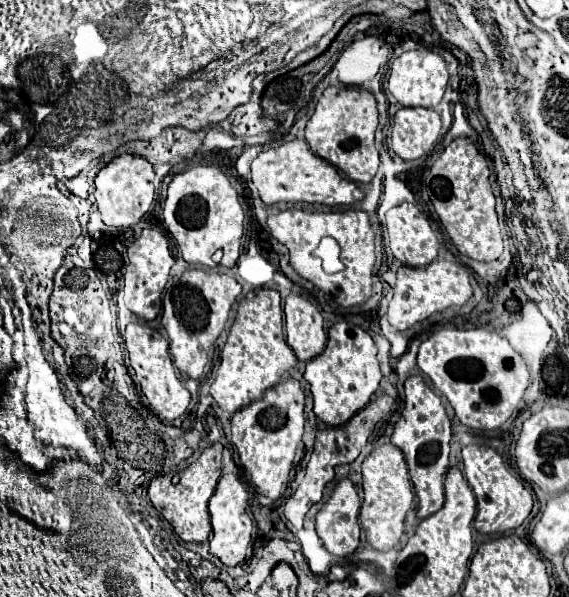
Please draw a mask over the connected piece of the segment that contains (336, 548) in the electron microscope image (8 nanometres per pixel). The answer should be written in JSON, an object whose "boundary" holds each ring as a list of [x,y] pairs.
{"boundary":[[[344,478],[316,514],[316,532],[334,556],[348,556],[360,542],[360,498],[354,484]]]}

